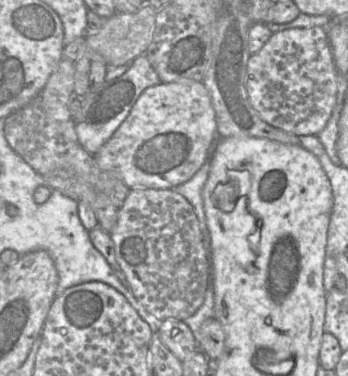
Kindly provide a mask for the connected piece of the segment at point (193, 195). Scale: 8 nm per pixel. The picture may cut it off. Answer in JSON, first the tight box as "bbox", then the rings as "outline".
{"bbox":[174,162,210,248],"outline":[[[206,162],[202,167],[186,182],[175,186],[174,191],[183,195],[189,203],[193,206],[195,214],[199,220],[201,233],[206,245],[206,248],[210,248],[210,235],[206,225],[206,218],[202,199],[202,189],[206,183],[210,170],[209,162]]]}

